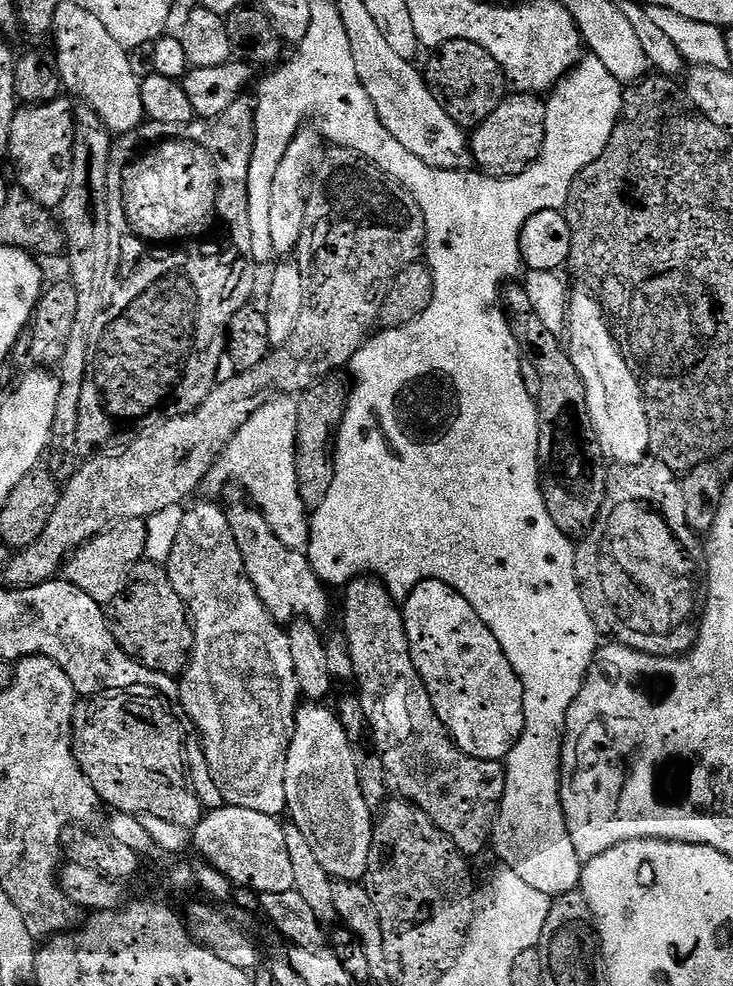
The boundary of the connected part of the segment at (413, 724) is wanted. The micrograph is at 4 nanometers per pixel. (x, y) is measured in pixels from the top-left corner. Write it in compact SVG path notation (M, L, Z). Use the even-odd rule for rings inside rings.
M361 578L347 585L343 589L342 595L344 595L344 640L348 643L348 656L352 659L352 672L356 675L356 684L360 687L358 699L368 719L368 727L372 733L372 743L376 745L376 753L382 758L382 766L386 766L388 791L401 800L408 800L412 804L416 804L428 815L430 822L434 822L434 826L438 826L438 830L442 830L451 838L458 851L464 853L465 857L473 858L472 856L478 855L484 847L487 849L492 839L492 827L496 824L496 815L500 812L500 803L506 790L505 765L499 760L470 758L470 754L462 751L452 740L452 735L448 733L446 726L438 718L438 714L430 702L430 694L414 666L414 658L410 654L410 642L406 638L406 626L404 625L404 614L401 605L384 589L384 585L375 578Z

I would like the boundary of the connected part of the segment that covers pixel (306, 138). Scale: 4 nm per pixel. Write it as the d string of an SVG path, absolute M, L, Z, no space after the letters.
M305 126L288 141L286 154L280 156L278 170L274 174L274 187L270 189L273 203L270 205L270 238L274 241L276 256L288 258L300 247L302 230L306 226L306 189L314 172L314 165L321 155L322 136L315 127Z

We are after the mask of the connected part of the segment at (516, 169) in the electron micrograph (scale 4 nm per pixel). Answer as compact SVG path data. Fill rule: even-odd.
M517 91L504 100L477 128L471 129L470 147L475 167L486 176L517 176L535 164L546 138L547 103L535 92Z

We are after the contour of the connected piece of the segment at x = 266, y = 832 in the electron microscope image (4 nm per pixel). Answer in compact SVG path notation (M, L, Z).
M224 805L205 813L198 826L192 830L191 841L193 849L201 854L204 862L222 873L235 887L252 888L256 894L261 895L294 890L294 869L291 868L290 854L287 854L283 823L277 817L261 814L256 810Z

